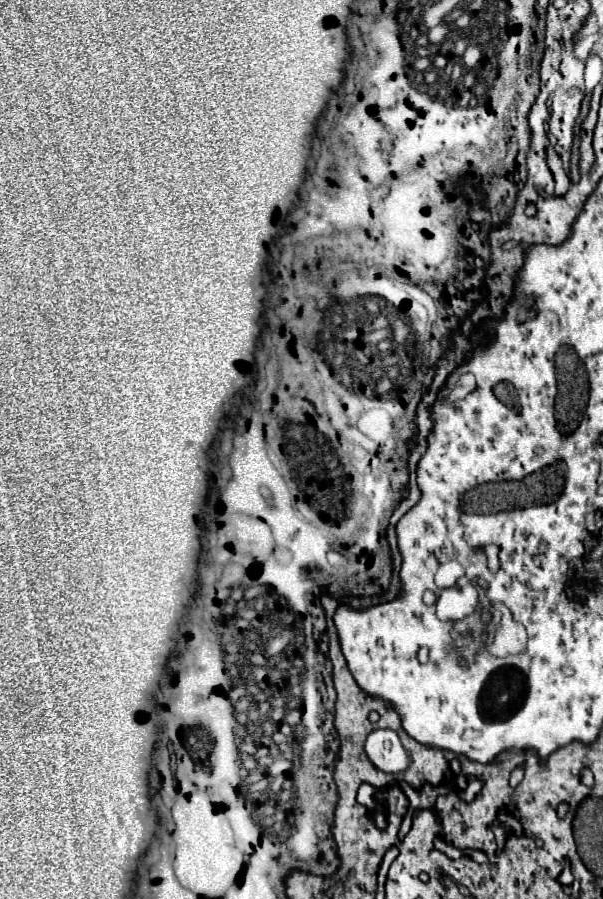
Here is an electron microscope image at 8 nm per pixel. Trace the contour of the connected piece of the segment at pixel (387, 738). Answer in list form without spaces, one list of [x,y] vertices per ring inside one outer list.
[[[373,730],[365,740],[365,752],[381,772],[403,772],[409,766],[405,748],[393,730]]]

